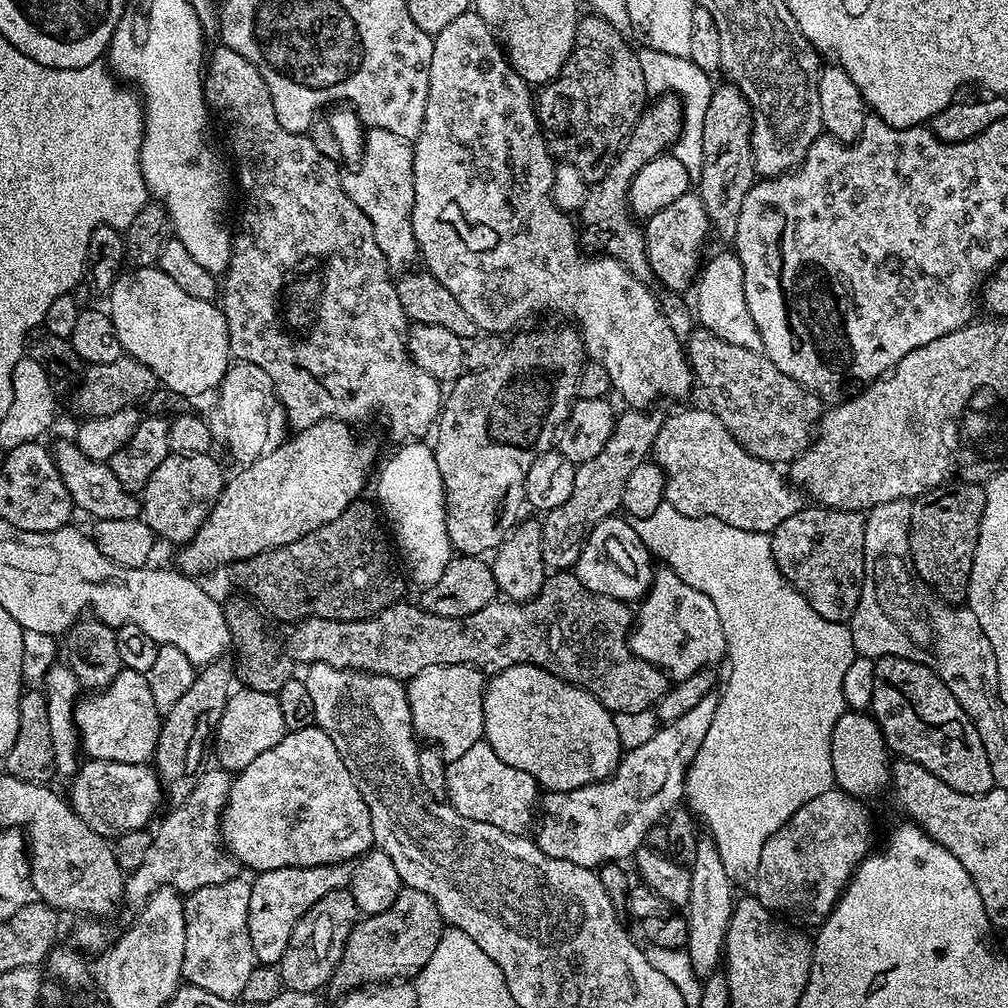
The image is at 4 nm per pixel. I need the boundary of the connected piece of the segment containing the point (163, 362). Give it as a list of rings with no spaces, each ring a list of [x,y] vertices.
[[[136,266],[133,272],[121,271],[110,293],[110,315],[121,349],[150,370],[163,387],[195,398],[203,392],[219,389],[230,365],[228,327],[223,311],[213,301],[194,298],[163,272],[159,266]]]

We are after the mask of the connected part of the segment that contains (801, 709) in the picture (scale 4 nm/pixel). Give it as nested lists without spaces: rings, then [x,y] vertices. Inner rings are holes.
[[[667,502],[662,503],[659,508],[654,510],[654,514],[650,514],[649,517],[636,520],[634,527],[638,538],[642,538],[642,542],[647,546],[649,552],[655,554],[659,559],[661,556],[664,559],[663,563],[675,570],[678,578],[682,578],[682,582],[694,586],[694,590],[702,590],[702,594],[709,596],[714,602],[714,610],[718,610],[718,618],[722,618],[722,630],[726,634],[726,642],[728,643],[726,656],[729,661],[732,659],[732,673],[728,676],[728,685],[722,688],[720,692],[720,701],[718,702],[718,710],[714,714],[714,722],[710,722],[710,730],[706,730],[706,738],[702,738],[702,746],[692,760],[692,765],[688,767],[688,778],[684,781],[684,790],[687,807],[700,820],[701,818],[704,819],[704,824],[708,827],[705,828],[707,833],[712,836],[717,844],[718,853],[721,854],[722,863],[726,868],[726,874],[732,878],[738,878],[738,876],[751,877],[760,864],[762,846],[766,846],[770,834],[774,834],[779,830],[798,809],[806,806],[806,802],[810,802],[810,798],[818,798],[818,794],[822,794],[827,788],[833,787],[832,735],[838,718],[846,711],[844,695],[842,694],[842,678],[846,678],[846,669],[850,666],[850,662],[856,660],[858,655],[852,641],[852,629],[847,623],[839,624],[822,618],[822,614],[818,614],[818,610],[814,610],[814,606],[810,606],[810,602],[806,602],[803,594],[793,584],[787,582],[774,585],[772,593],[765,598],[764,624],[755,624],[752,621],[756,616],[756,595],[760,592],[760,584],[756,580],[748,580],[744,584],[744,576],[773,576],[774,578],[780,576],[778,566],[774,562],[772,537],[769,533],[738,530],[738,526],[730,526],[713,516],[707,516],[706,518],[683,516],[678,514],[678,510],[674,506],[667,504]],[[804,747],[808,747],[808,752],[795,752],[792,749]]]

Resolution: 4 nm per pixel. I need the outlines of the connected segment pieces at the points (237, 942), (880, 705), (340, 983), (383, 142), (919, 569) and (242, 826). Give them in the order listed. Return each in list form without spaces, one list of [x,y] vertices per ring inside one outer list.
[[[237,878],[214,886],[202,886],[198,890],[187,893],[184,900],[186,946],[184,947],[183,979],[194,986],[202,986],[202,990],[210,990],[210,994],[218,994],[218,998],[241,999],[246,990],[246,982],[250,978],[250,970],[258,963],[254,950],[250,946],[248,933],[251,889],[251,883],[247,879],[244,881],[244,878]]]
[[[879,657],[874,666],[874,698],[870,712],[880,724],[884,741],[897,757],[918,762],[918,766],[930,770],[930,774],[942,778],[946,786],[962,794],[986,794],[996,787],[994,773],[990,771],[990,758],[986,758],[986,746],[982,746],[976,724],[934,670],[906,658]]]
[[[401,887],[396,901],[382,914],[357,919],[334,970],[330,988],[347,994],[365,986],[400,982],[415,977],[430,962],[446,925],[435,902],[422,890]]]
[[[368,128],[364,137],[364,158],[351,170],[342,175],[342,186],[346,194],[350,194],[350,202],[370,218],[374,226],[374,238],[386,258],[389,269],[404,270],[409,267],[412,259],[417,259],[418,249],[414,238],[414,226],[412,225],[412,207],[414,206],[414,154],[413,141],[402,138],[398,134],[390,134],[390,130],[381,128]]]
[[[959,480],[939,484],[917,496],[910,514],[910,554],[917,577],[938,599],[957,606],[968,598],[972,555],[978,546],[980,523],[986,510],[985,485]]]
[[[315,726],[297,732],[287,731],[276,746],[239,771],[224,801],[220,838],[223,847],[245,869],[253,868],[256,874],[279,868],[313,868],[352,862],[374,844],[368,804],[354,778],[350,778],[350,770],[346,770],[346,762],[342,762],[332,739]]]

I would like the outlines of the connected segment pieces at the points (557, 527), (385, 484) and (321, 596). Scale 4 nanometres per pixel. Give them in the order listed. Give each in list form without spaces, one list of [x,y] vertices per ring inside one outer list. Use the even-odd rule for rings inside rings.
[[[624,410],[616,417],[616,425],[610,434],[610,442],[602,446],[598,458],[579,465],[574,474],[574,490],[562,506],[552,508],[540,525],[540,545],[545,565],[552,570],[575,569],[578,558],[598,522],[621,511],[623,490],[639,464],[649,459],[652,443],[658,434],[662,416],[648,410]]]
[[[404,442],[397,448],[400,449],[385,462],[380,472],[375,499],[390,525],[391,535],[406,568],[408,563],[411,583],[413,580],[419,586],[431,586],[438,582],[438,578],[442,578],[442,570],[446,570],[448,563],[454,559],[442,474],[438,474],[435,451],[429,445],[427,448],[424,442]]]
[[[364,498],[357,499],[355,504],[342,510],[338,518],[302,538],[236,561],[230,568],[233,582],[265,613],[273,612],[278,619],[287,622],[305,616],[369,620],[391,604],[401,603],[406,576],[382,523],[381,513],[377,505],[372,504],[367,504]]]

